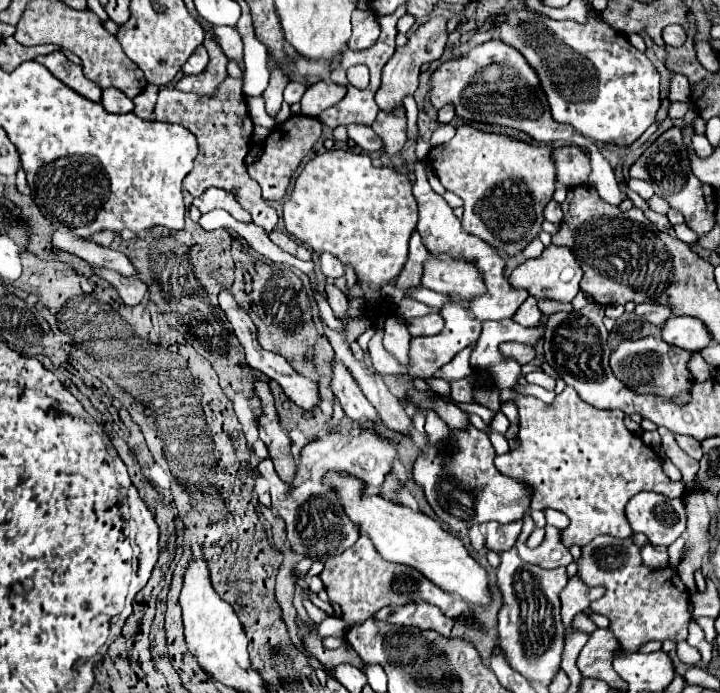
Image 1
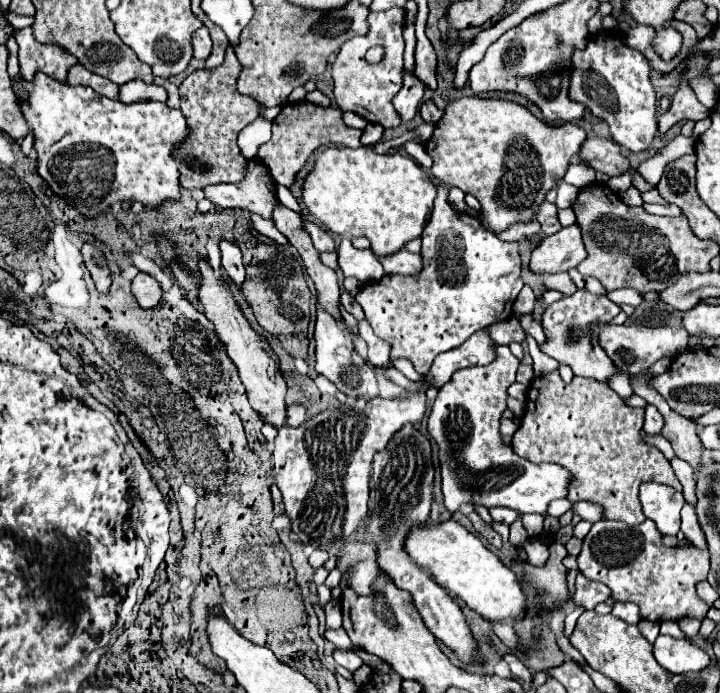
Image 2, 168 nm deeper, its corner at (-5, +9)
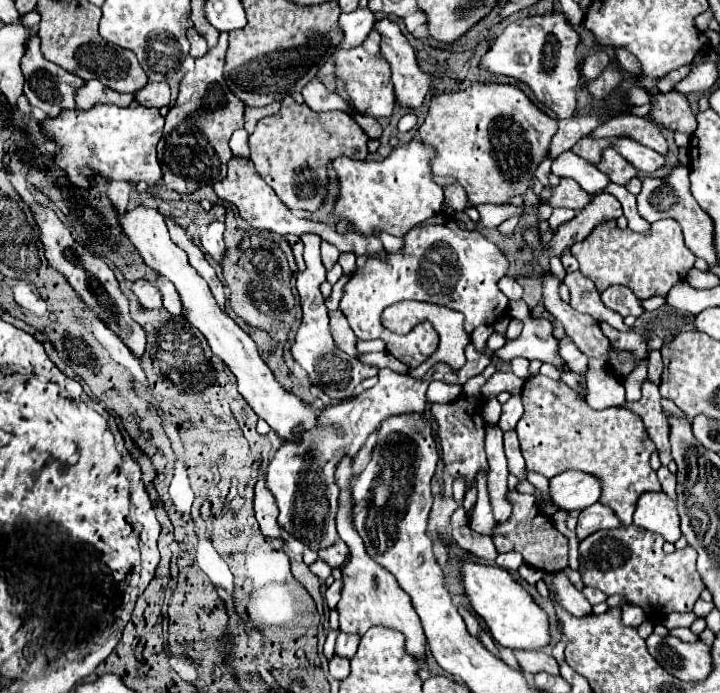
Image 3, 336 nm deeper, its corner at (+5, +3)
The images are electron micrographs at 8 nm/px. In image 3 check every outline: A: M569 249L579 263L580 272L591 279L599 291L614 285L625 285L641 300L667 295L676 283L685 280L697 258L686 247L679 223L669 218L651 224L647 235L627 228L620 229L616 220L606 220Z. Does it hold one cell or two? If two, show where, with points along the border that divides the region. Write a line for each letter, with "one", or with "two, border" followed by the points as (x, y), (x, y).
A: one

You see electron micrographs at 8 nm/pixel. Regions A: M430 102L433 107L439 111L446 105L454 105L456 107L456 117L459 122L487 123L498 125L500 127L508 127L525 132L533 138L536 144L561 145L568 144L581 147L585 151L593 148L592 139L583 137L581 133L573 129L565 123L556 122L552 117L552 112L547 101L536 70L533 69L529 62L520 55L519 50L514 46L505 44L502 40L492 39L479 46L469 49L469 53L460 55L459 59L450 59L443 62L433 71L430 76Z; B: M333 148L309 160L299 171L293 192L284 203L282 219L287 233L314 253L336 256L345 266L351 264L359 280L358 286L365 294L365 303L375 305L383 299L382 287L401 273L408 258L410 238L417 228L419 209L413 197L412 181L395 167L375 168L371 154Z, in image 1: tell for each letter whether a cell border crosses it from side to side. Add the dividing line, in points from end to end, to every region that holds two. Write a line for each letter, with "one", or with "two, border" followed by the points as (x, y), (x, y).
A: one
B: one

